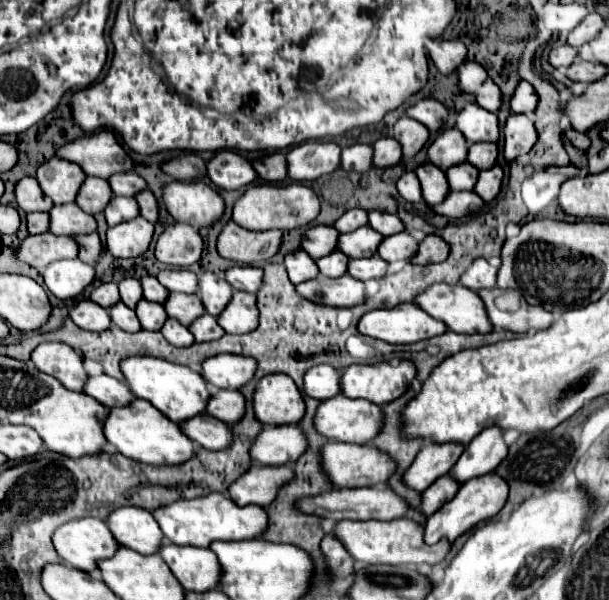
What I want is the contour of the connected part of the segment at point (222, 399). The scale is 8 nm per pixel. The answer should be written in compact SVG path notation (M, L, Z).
M217 389L209 395L205 411L209 415L213 415L215 419L231 425L231 423L237 423L243 417L245 399L235 389Z

